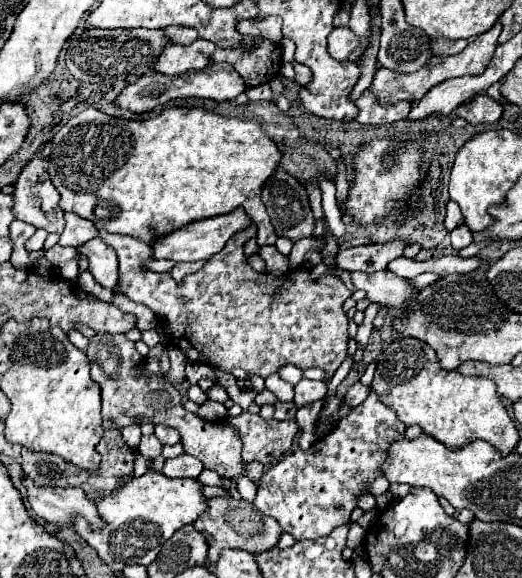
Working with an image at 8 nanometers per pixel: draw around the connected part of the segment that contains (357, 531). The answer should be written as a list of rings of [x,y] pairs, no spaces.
[[[350,524],[346,545],[350,548],[358,548],[364,542],[364,530],[358,524]]]

